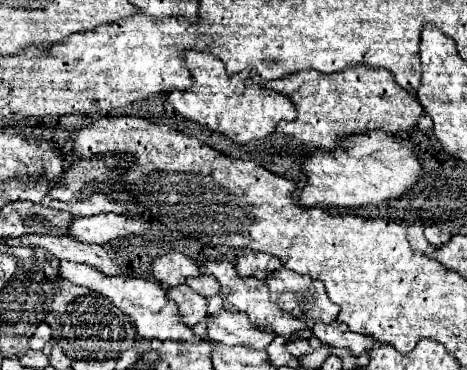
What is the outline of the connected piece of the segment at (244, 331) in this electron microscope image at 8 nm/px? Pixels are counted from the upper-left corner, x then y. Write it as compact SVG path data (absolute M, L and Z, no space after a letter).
M220 308L218 312L210 314L206 318L206 336L210 338L210 324L224 324L222 326L222 340L228 346L252 346L252 348L264 348L274 334L270 332L260 332L258 328L252 328L252 324L248 324L248 318L240 312L232 312L226 308Z

